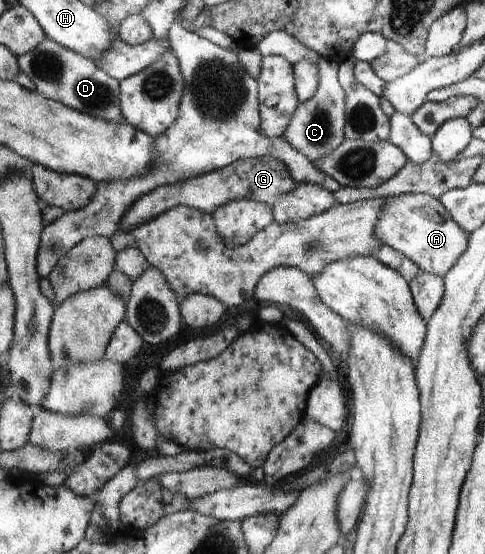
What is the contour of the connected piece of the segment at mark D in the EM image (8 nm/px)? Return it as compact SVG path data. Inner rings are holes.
M47 37L34 51L19 57L19 66L34 81L40 95L96 118L116 123L126 121L120 103L121 81L108 75L92 59L86 59L56 40Z

